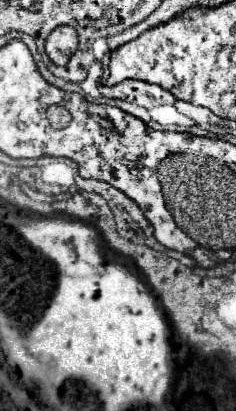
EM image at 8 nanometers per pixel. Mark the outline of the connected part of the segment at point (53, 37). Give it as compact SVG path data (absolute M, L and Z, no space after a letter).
M67 25L57 27L46 39L46 51L56 65L66 65L77 49L77 32Z

